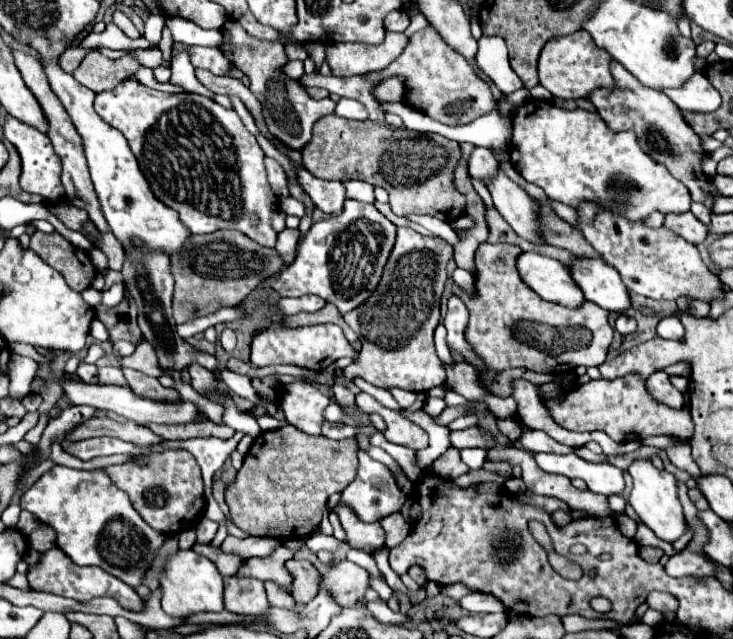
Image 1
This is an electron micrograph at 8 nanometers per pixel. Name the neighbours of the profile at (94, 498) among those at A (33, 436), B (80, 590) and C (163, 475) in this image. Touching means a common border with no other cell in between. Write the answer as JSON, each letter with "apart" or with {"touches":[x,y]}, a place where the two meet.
{"A":"apart","B":{"touches":[96,566]},"C":{"touches":[132,505]}}

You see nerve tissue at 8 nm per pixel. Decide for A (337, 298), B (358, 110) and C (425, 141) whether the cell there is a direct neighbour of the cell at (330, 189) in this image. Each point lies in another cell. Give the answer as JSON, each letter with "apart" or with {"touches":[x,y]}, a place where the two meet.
{"A":{"touches":[341,210]},"B":"apart","C":{"touches":[320,177]}}

